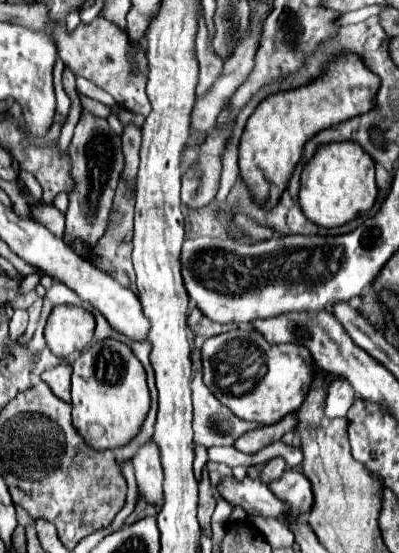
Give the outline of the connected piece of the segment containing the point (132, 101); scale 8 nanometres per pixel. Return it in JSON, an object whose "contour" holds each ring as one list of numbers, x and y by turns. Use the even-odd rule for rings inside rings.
{"contour":[[97,16,93,20,93,24,79,24,79,28,69,34,65,30,65,26,57,26,55,32,55,40,57,40,57,48,59,48,59,58,65,62,67,68,71,68,71,72,75,76,83,76,87,80,91,80,93,84,97,84,99,88,103,88,105,92,109,92,125,110,131,110,135,114,143,114,147,116,151,112,151,104,149,98,145,94,145,82,147,78,143,76,143,70,147,66,145,56,137,56,137,66,139,72,131,74,131,58,129,58,129,38,127,32,117,28,113,22]]}

